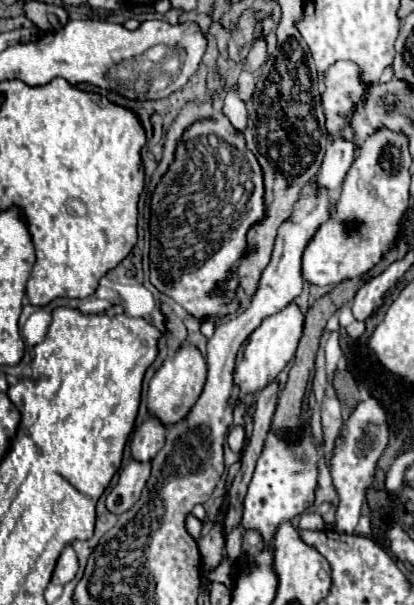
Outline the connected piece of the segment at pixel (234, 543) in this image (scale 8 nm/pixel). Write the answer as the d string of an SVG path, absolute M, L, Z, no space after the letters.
M237 526L226 537L225 554L233 560L238 559L242 550L243 528Z

